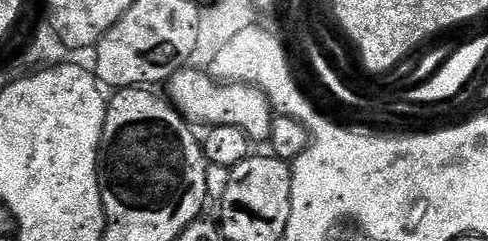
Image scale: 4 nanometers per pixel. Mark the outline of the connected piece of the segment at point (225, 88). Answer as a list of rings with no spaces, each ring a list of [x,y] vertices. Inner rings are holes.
[[[185,67],[176,72],[166,83],[167,96],[170,98],[180,116],[197,126],[211,127],[229,125],[246,131],[246,135],[254,143],[267,142],[271,135],[274,110],[268,97],[261,89],[252,85],[225,83],[217,81],[212,74],[203,68]]]

